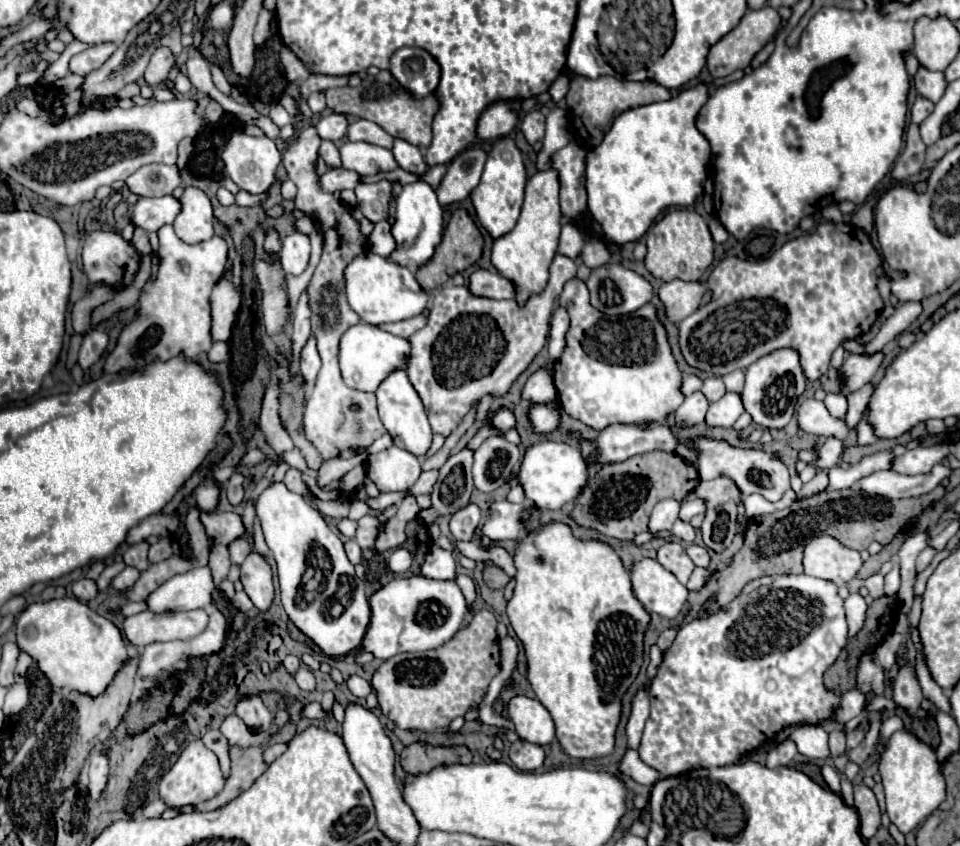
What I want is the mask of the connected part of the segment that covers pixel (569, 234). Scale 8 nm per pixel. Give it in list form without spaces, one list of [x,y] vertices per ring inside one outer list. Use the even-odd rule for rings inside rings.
[[[572,224],[562,226],[562,236],[560,236],[558,252],[568,256],[568,258],[576,258],[582,252],[582,246],[584,246],[584,240],[582,240],[580,232]]]

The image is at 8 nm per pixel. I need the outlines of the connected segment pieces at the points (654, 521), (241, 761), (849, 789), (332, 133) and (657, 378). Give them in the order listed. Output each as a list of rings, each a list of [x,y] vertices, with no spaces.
[[[666,498],[666,500],[660,500],[654,510],[652,510],[652,516],[650,516],[650,532],[660,532],[660,530],[670,530],[674,520],[678,518],[678,512],[680,512],[680,504],[678,500],[672,500],[672,498]]]
[[[232,748],[230,750],[230,758],[232,758],[232,772],[230,772],[230,778],[226,780],[224,790],[216,798],[212,798],[212,800],[208,800],[204,804],[198,804],[196,806],[198,812],[218,810],[222,806],[226,806],[238,794],[248,790],[254,784],[254,780],[258,776],[262,776],[264,770],[266,770],[266,764],[264,764],[264,758],[262,758],[262,750]]]
[[[841,774],[841,791],[840,795],[848,806],[853,806],[854,804],[854,797],[853,797],[853,784],[849,781],[845,774]]]
[[[328,114],[328,116],[322,116],[320,122],[316,124],[318,136],[320,136],[322,140],[332,140],[332,142],[344,138],[346,126],[348,126],[348,122],[346,122],[346,118],[344,118],[342,114]]]
[[[572,278],[564,284],[560,306],[570,316],[570,330],[566,336],[568,344],[564,354],[554,362],[554,386],[564,414],[584,422],[594,430],[604,430],[610,424],[634,424],[646,428],[652,422],[664,422],[666,416],[684,402],[684,394],[680,390],[682,372],[668,344],[666,328],[658,320],[656,306],[652,302],[636,310],[634,316],[610,318],[590,306],[586,284],[578,278]]]

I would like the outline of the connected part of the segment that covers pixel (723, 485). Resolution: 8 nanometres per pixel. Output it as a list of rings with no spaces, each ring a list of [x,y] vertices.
[[[726,476],[714,478],[710,482],[700,482],[694,492],[708,502],[706,518],[702,524],[704,544],[714,552],[724,552],[734,538],[738,514],[736,508],[742,500],[742,492]]]

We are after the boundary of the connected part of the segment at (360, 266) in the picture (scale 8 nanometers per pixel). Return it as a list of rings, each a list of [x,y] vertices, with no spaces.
[[[372,252],[360,254],[352,264],[344,270],[346,278],[346,296],[348,304],[354,312],[360,314],[366,324],[384,324],[384,322],[400,322],[414,318],[426,310],[430,294],[418,284],[414,274],[400,264],[394,264],[382,256]]]

